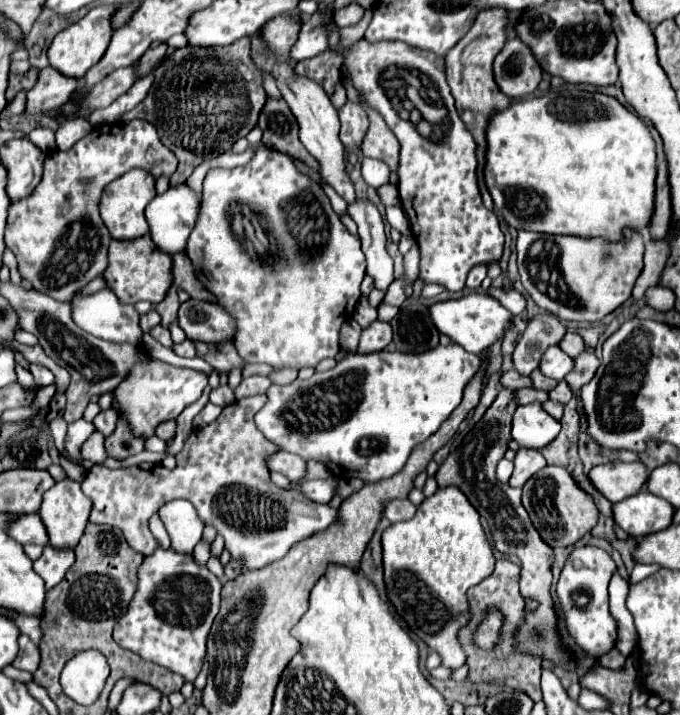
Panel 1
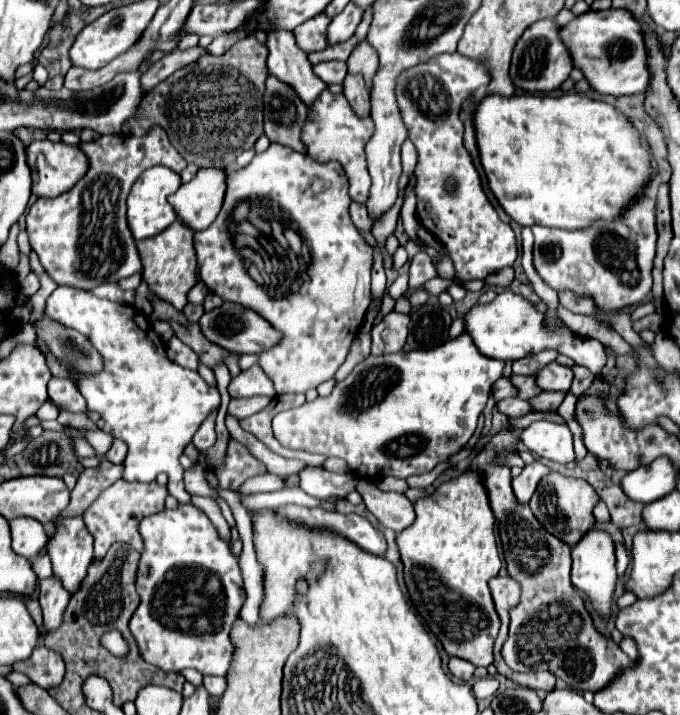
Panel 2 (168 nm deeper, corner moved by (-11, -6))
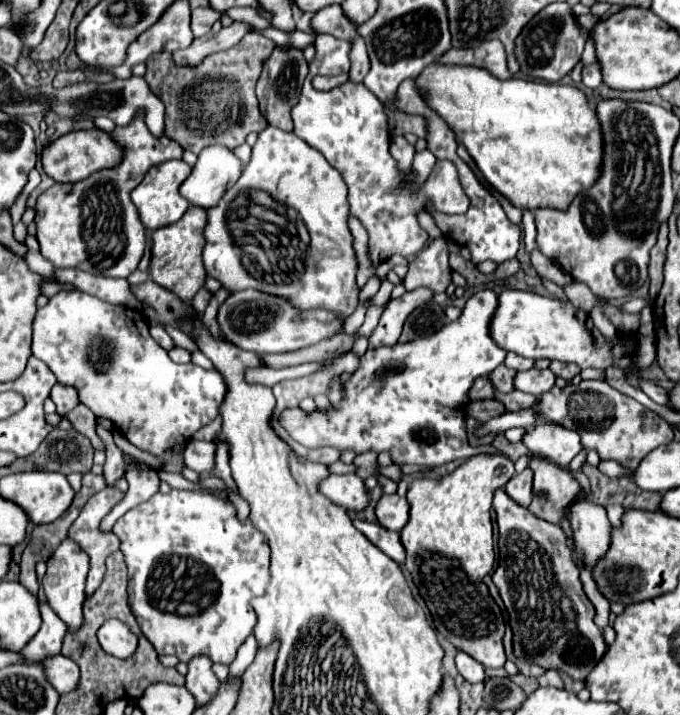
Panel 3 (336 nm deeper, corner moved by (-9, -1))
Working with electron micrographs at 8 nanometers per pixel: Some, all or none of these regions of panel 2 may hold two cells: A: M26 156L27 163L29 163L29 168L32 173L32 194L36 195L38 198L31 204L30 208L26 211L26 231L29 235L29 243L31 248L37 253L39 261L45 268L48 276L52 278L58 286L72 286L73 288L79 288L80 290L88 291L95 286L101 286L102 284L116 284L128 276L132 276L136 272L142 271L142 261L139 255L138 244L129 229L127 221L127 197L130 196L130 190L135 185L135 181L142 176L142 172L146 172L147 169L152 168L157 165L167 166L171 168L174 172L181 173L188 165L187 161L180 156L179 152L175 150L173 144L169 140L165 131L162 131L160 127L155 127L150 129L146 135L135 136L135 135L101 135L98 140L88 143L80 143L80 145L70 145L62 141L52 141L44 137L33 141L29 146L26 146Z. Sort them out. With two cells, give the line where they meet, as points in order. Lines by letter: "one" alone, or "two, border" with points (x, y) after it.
A: two, border (80, 145), (88, 158), (86, 172), (69, 189), (58, 195), (38, 197)

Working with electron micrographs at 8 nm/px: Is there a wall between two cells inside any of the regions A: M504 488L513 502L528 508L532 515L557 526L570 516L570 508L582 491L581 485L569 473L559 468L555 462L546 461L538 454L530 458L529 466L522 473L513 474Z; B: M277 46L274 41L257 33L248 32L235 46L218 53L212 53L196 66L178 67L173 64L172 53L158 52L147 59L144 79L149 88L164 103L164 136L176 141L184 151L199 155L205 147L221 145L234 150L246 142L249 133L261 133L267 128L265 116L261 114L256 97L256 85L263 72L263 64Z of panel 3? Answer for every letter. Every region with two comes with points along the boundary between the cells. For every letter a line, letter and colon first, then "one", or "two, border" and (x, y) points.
A: two, border (528, 466), (533, 474), (531, 499), (527, 505), (528, 507)
B: one

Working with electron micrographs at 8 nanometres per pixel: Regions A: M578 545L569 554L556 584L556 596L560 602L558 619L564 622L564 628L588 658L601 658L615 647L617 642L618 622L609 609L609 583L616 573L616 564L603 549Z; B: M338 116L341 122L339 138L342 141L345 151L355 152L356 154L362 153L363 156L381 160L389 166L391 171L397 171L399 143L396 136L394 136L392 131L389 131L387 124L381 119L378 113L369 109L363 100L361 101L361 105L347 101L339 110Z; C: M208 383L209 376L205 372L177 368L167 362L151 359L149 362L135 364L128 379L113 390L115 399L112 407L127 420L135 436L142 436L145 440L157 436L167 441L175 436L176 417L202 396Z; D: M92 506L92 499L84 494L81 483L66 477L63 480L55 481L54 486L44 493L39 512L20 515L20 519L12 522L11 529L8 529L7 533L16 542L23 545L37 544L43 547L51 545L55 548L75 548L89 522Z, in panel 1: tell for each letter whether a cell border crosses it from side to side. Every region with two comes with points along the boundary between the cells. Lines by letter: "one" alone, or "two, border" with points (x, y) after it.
A: one
B: two, border (361, 105), (369, 119), (368, 130), (360, 148), (361, 152)
C: two, border (175, 419), (163, 420), (154, 429), (155, 435)
D: two, border (36, 513), (43, 521), (49, 544)

